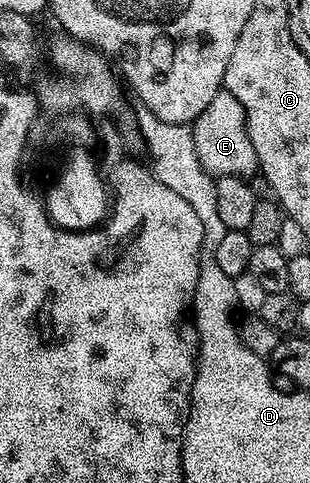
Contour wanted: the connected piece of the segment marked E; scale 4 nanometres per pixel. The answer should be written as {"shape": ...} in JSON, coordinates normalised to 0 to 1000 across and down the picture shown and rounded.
{"shape":[[[713,188],[687,197],[687,213],[648,230],[648,238],[613,261],[623,296],[632,298],[635,329],[648,329],[648,346],[684,366],[794,366],[813,364],[835,346],[835,331],[816,313],[816,296],[797,269],[797,240],[765,213],[758,199]]]}

